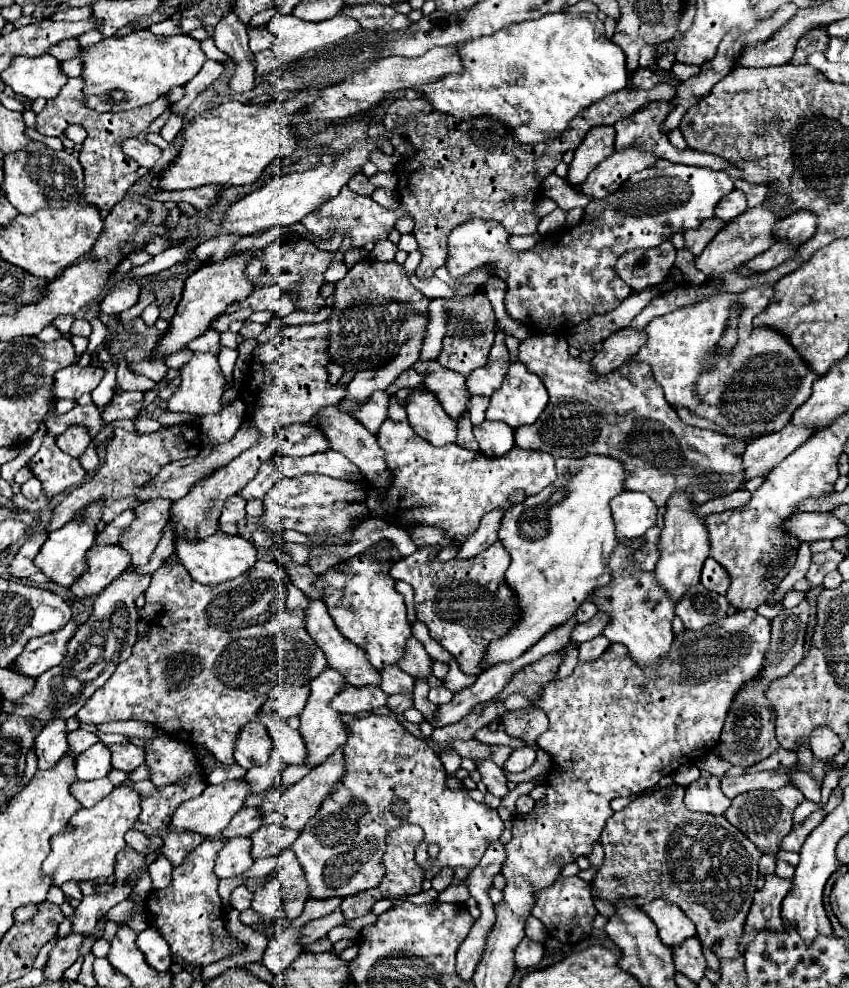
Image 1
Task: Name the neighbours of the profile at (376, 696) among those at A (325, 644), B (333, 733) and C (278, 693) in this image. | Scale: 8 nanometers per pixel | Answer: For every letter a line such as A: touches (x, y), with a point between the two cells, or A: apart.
A: touches (362, 686)
B: touches (334, 696)
C: apart

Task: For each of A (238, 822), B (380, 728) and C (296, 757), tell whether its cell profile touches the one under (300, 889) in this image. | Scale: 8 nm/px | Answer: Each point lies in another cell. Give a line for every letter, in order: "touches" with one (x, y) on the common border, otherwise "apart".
A: apart
B: touches (302, 870)
C: apart

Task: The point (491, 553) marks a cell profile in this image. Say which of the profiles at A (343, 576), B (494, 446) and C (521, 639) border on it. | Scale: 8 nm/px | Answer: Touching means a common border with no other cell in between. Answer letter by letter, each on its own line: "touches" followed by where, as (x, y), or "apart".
A: touches (390, 574)
B: apart
C: touches (518, 599)

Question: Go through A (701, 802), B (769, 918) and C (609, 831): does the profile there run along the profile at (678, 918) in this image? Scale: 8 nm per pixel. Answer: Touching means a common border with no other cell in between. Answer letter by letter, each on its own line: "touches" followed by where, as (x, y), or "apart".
A: apart
B: apart
C: touches (678, 907)

